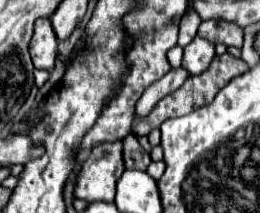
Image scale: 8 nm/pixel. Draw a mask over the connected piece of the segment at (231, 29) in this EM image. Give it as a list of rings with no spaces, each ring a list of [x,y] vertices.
[[[224,20],[202,22],[200,28],[198,28],[198,36],[206,38],[206,34],[208,34],[208,40],[214,42],[214,44],[242,48],[244,34],[242,34],[242,28],[236,26],[234,22],[224,22]]]

